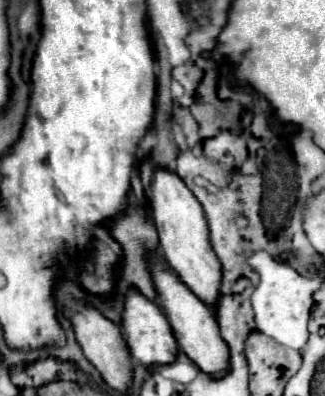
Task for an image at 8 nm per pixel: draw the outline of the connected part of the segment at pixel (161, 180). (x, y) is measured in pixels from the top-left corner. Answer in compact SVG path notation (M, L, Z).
M157 167L153 171L151 181L151 215L159 233L159 245L169 267L181 277L181 281L209 307L213 307L219 299L221 285L221 263L211 249L209 243L209 227L205 221L205 213L195 195L187 189L181 177L165 167Z

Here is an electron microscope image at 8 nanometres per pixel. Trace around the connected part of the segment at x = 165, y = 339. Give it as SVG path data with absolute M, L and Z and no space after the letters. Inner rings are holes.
M133 287L125 295L125 307L123 307L123 315L121 315L121 331L123 331L129 353L135 359L139 359L145 367L167 365L167 363L175 361L175 357L177 357L177 341L175 341L175 337L171 333L171 325L169 325L167 317L163 317L163 311L153 301L143 297Z

